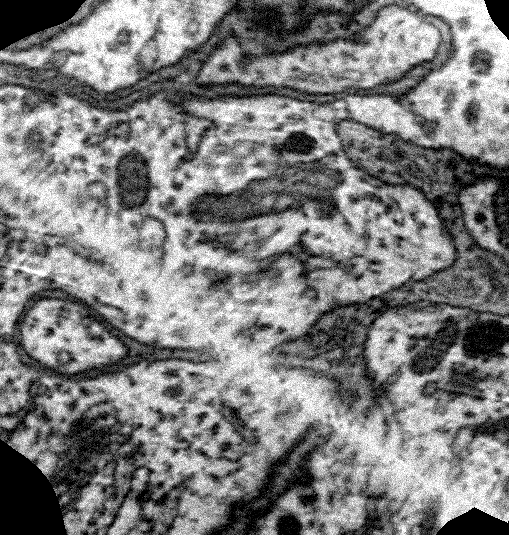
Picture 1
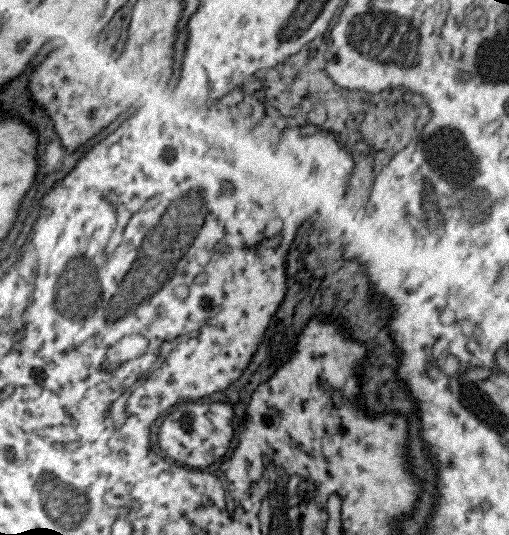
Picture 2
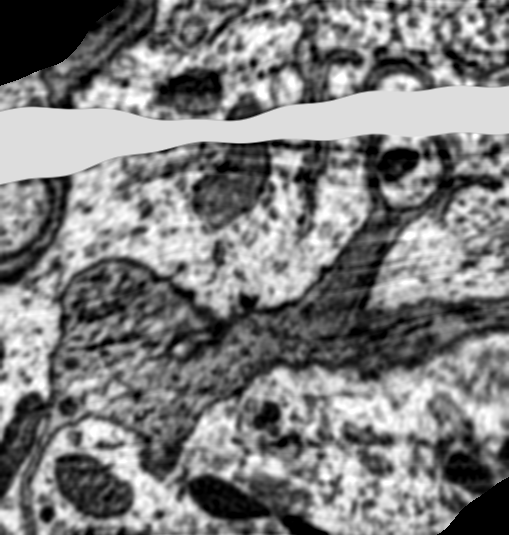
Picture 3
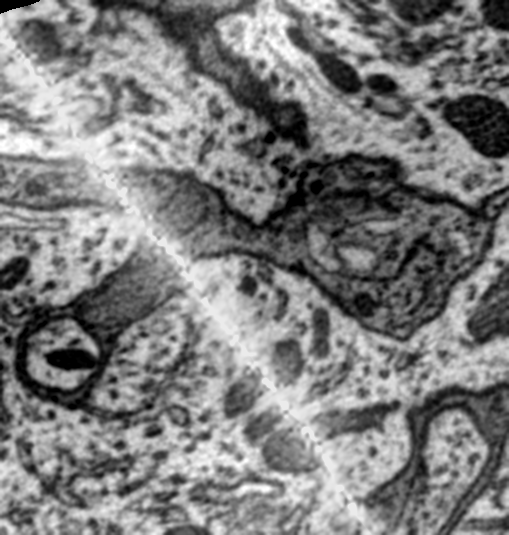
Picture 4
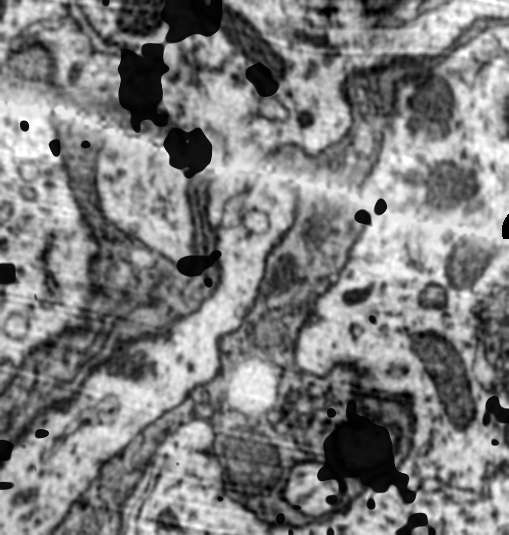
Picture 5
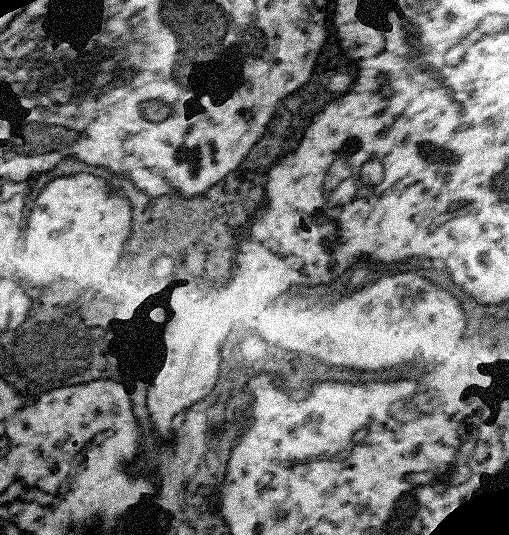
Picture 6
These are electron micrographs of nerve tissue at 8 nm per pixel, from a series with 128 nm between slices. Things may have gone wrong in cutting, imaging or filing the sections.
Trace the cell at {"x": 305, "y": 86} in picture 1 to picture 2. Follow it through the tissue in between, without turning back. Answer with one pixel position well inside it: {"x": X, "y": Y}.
{"x": 84, "y": 93}

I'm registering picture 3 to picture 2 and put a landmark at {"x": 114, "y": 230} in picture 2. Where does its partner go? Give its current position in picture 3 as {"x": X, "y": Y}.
{"x": 187, "y": 157}

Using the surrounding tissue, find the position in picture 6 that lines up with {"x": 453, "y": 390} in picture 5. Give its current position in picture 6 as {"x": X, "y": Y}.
{"x": 64, "y": 142}

